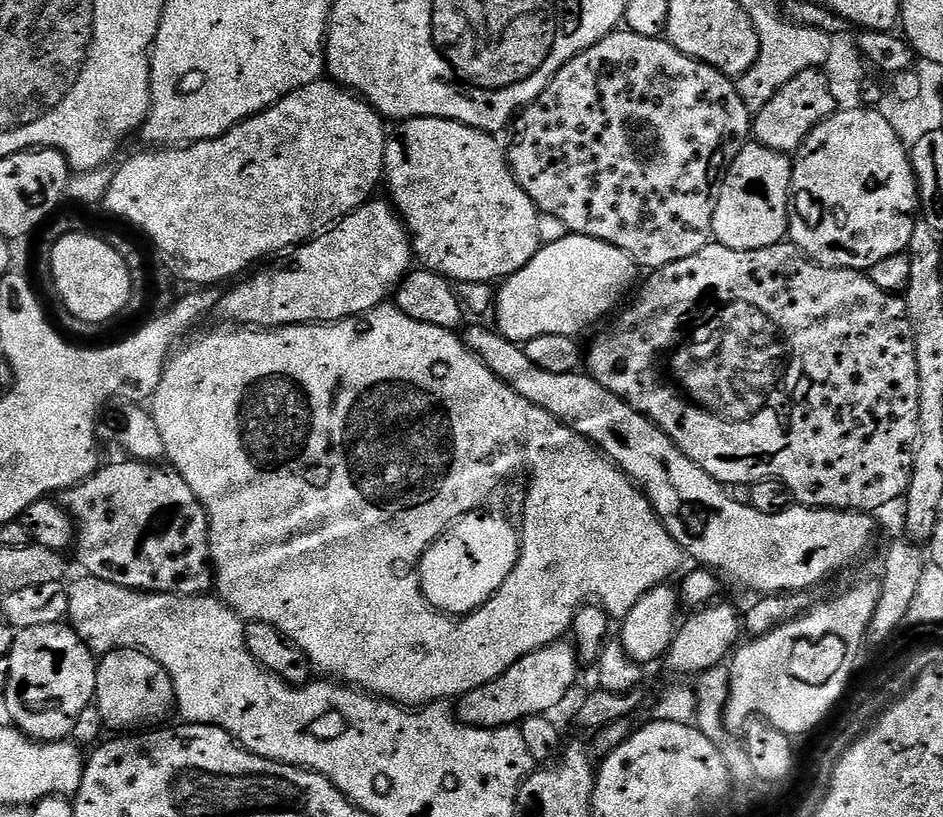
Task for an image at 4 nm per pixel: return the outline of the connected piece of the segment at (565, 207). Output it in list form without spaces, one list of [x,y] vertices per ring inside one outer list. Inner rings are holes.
[[[617,30],[606,38],[599,40],[584,52],[579,52],[542,90],[535,102],[529,104],[515,117],[511,125],[512,141],[507,141],[508,162],[512,165],[512,173],[526,190],[526,194],[536,203],[537,212],[558,218],[569,233],[577,236],[589,236],[607,244],[618,246],[626,254],[630,254],[641,269],[655,270],[670,262],[678,262],[682,258],[690,258],[690,254],[698,254],[713,239],[714,206],[718,206],[720,187],[724,185],[724,174],[728,171],[734,158],[750,140],[750,113],[742,102],[735,83],[723,76],[714,66],[701,64],[699,60],[682,54],[667,38],[646,38],[642,34],[634,34],[627,30]]]

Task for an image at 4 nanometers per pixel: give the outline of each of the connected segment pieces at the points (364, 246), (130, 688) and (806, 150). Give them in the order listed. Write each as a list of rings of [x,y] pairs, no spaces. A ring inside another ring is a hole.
[[[387,199],[384,200],[369,200],[358,211],[351,212],[328,231],[299,245],[294,252],[296,257],[285,268],[280,268],[277,272],[260,272],[253,280],[241,279],[232,286],[237,288],[221,295],[219,315],[233,320],[233,325],[236,326],[271,330],[289,328],[291,324],[330,324],[337,320],[347,320],[349,316],[361,316],[364,312],[381,307],[387,301],[384,299],[387,296],[389,299],[400,287],[401,280],[408,275],[414,264],[410,233],[404,227],[399,212]]]
[[[117,650],[99,657],[94,700],[94,707],[102,714],[102,722],[109,733],[136,734],[163,725],[167,721],[164,719],[173,715],[176,691],[172,689],[168,671],[154,658],[145,652]]]
[[[861,106],[856,109],[835,112],[833,116],[827,116],[820,125],[813,130],[804,140],[804,145],[795,153],[792,165],[792,198],[790,201],[790,240],[797,249],[809,260],[825,268],[855,268],[867,270],[872,268],[882,258],[890,258],[899,252],[908,252],[908,243],[914,234],[918,221],[918,189],[916,186],[916,172],[912,169],[912,157],[909,149],[899,140],[893,127],[885,118],[877,112],[877,109]]]

